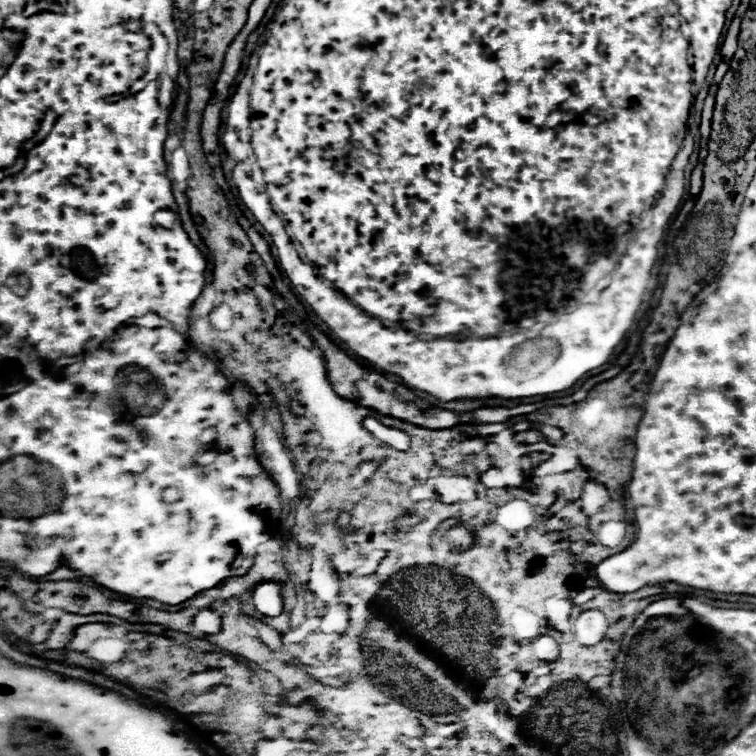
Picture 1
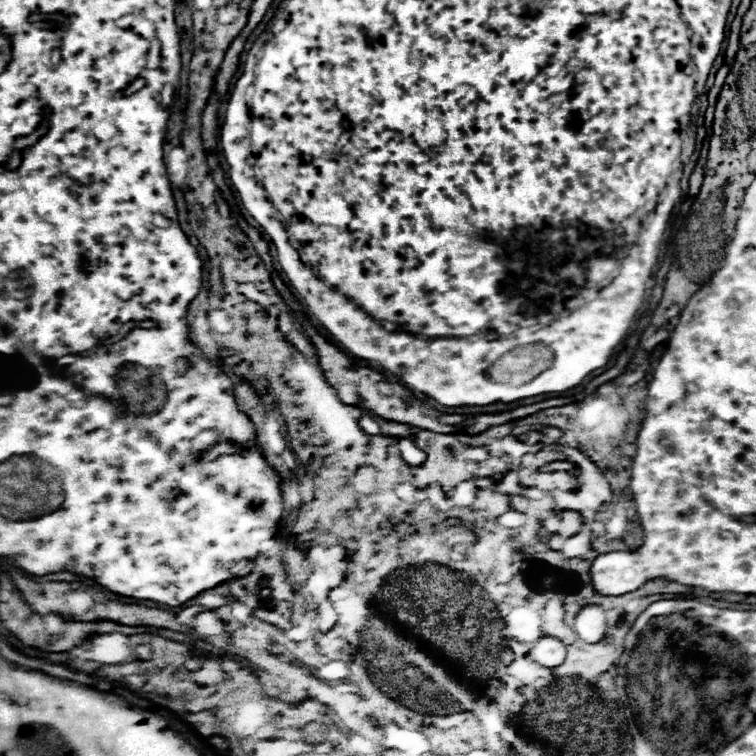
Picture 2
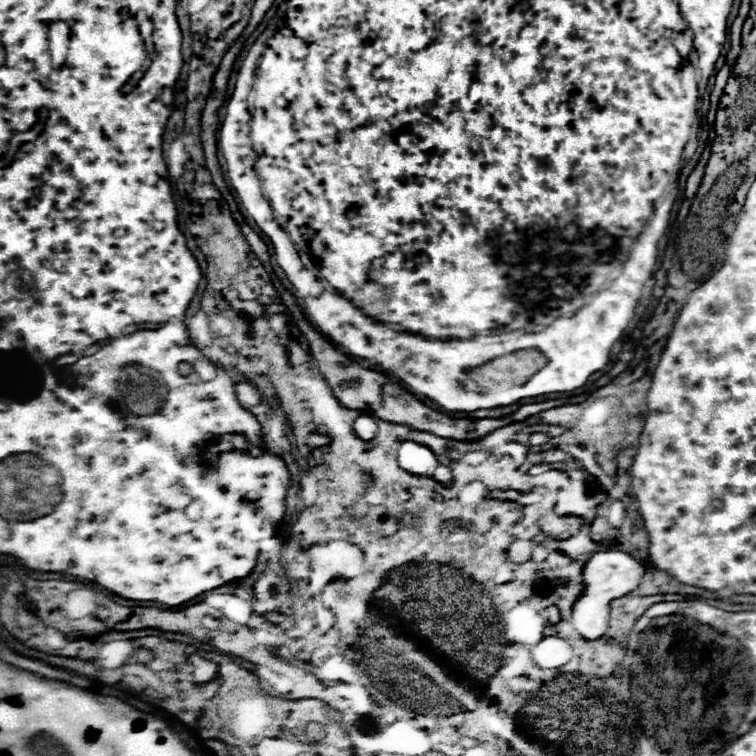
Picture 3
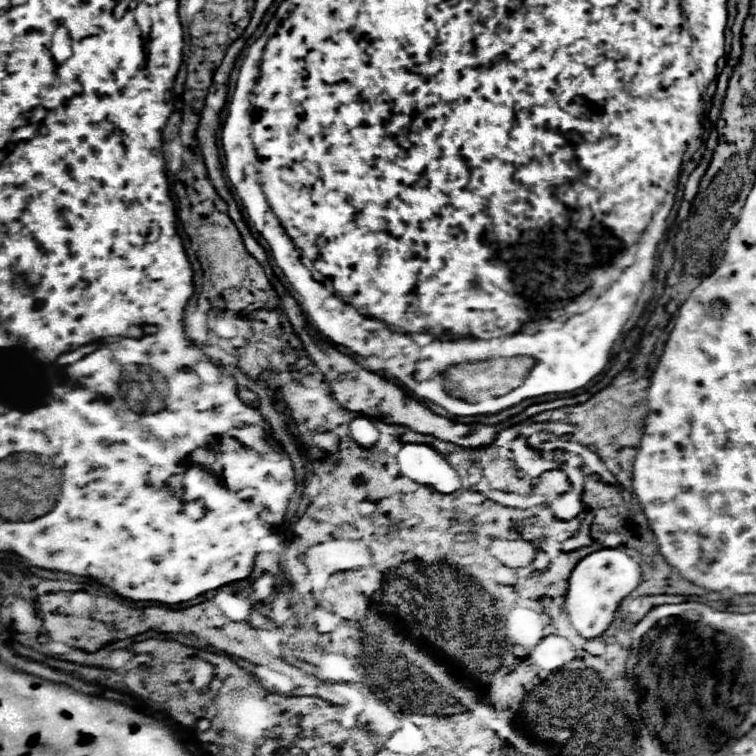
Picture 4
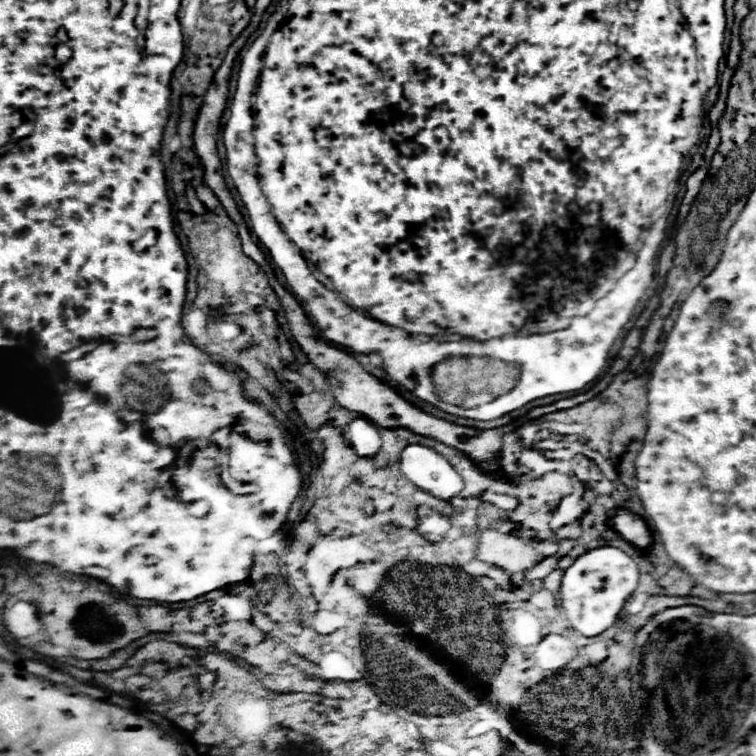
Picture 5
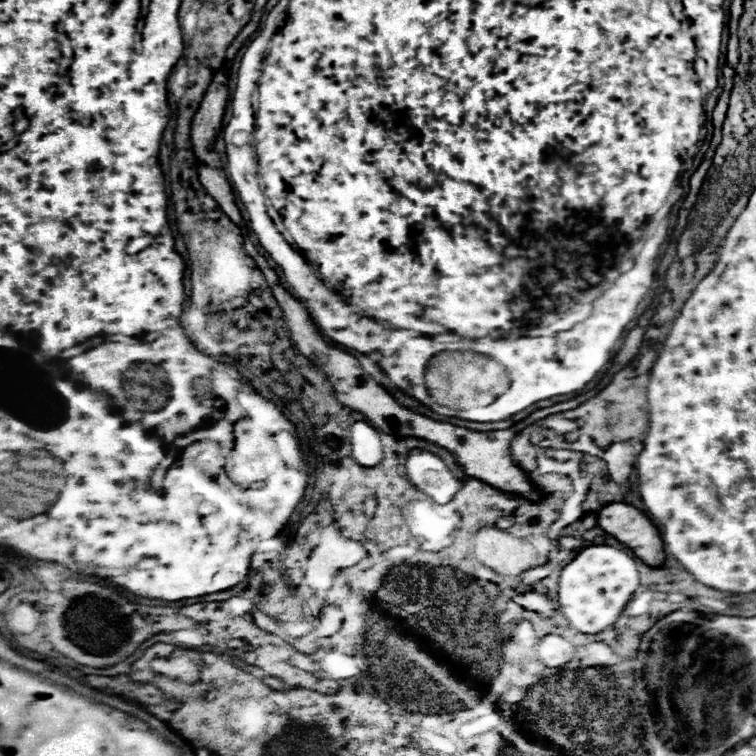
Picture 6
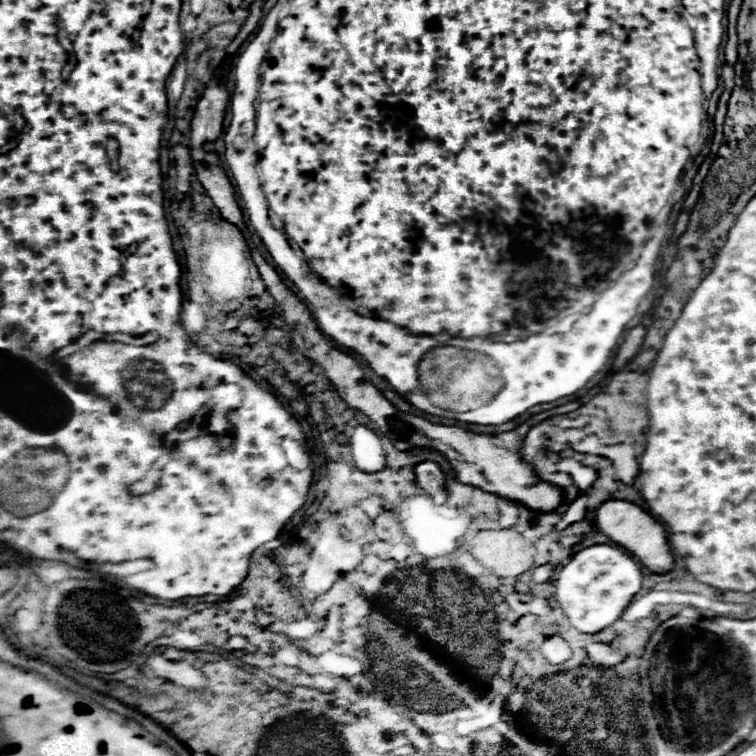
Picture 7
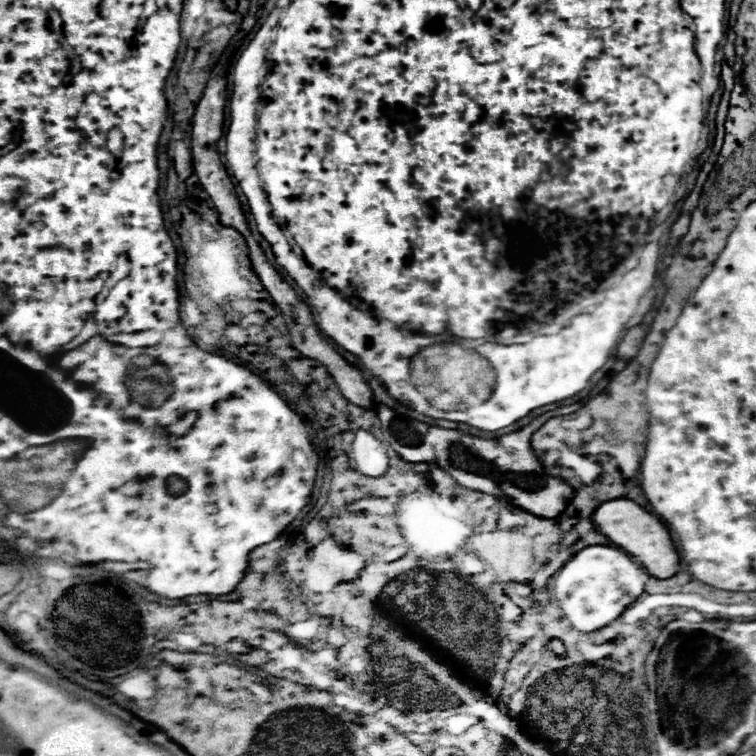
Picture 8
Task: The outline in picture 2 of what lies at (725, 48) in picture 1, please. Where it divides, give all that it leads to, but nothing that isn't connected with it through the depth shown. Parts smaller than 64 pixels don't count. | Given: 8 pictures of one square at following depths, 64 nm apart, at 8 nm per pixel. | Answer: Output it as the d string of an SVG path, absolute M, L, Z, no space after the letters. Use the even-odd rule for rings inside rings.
M732 22L732 30L730 30L730 38L728 38L728 50L726 50L726 60L728 64L734 60L736 52L738 52L738 36L740 34L740 22Z

